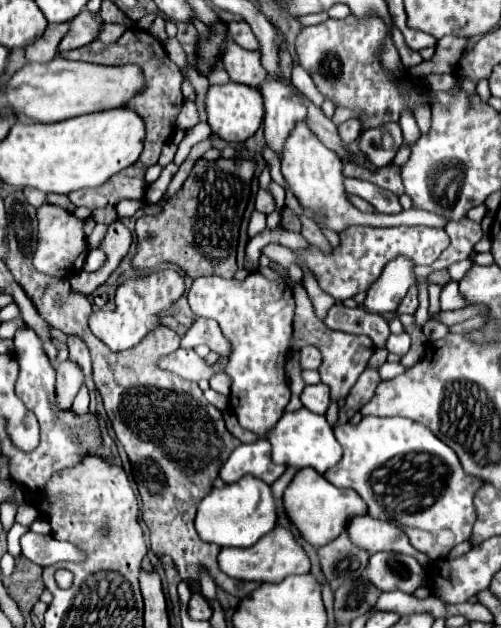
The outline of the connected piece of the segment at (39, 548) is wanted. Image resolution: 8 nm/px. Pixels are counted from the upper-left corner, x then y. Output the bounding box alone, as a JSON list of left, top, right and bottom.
[20,532,86,566]

